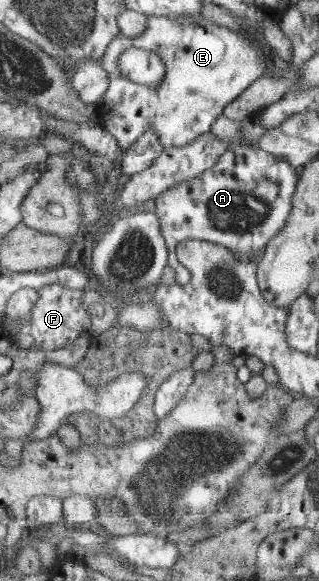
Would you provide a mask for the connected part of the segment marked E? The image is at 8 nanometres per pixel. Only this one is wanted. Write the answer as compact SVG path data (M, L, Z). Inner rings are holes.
M149 16L145 31L136 38L128 38L118 34L110 43L105 58L100 62L109 73L110 85L106 95L97 102L97 115L110 133L119 141L124 150L133 146L151 127L157 132L166 148L188 146L196 142L199 135L208 134L214 121L223 114L241 93L248 90L258 78L271 72L268 64L266 49L263 45L252 42L244 36L213 22L202 20L201 25L189 23L188 18L183 22L174 20L174 16ZM139 48L156 53L166 65L166 75L159 86L142 86L141 83L130 81L120 71L120 57L128 49Z

